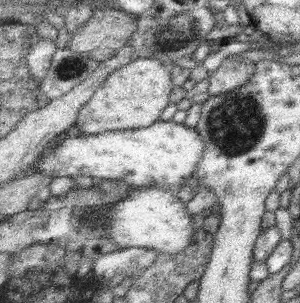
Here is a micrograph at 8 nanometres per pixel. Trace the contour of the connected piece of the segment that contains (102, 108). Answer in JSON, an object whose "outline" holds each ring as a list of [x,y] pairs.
{"outline":[[[138,58],[108,77],[102,88],[80,110],[75,126],[84,134],[101,134],[111,130],[137,130],[161,120],[163,110],[172,103],[173,78],[169,67],[156,58]]]}

